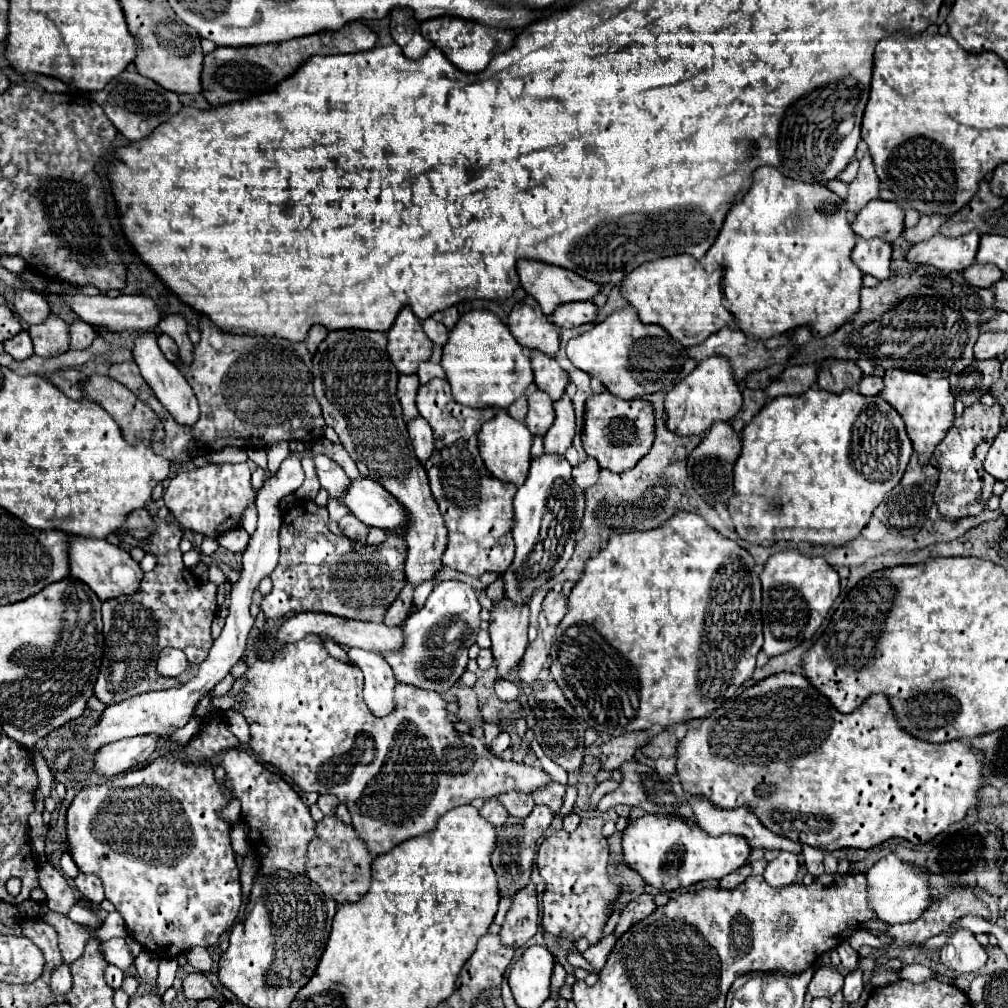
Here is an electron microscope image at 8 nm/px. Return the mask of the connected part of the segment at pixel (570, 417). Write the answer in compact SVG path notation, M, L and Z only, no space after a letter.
M568 395L554 403L556 421L544 435L544 453L564 455L574 439L574 407Z

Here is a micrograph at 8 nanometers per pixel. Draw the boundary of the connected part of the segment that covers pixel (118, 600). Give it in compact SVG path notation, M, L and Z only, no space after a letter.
M136 509L130 515L136 529L150 529L144 539L138 539L138 545L144 549L144 553L154 555L158 561L156 567L144 575L136 593L120 595L102 603L106 647L102 667L94 685L94 695L104 705L124 701L138 693L180 685L178 679L158 675L158 653L164 647L186 649L188 645L208 649L214 641L210 625L216 615L216 585L200 585L200 579L196 581L194 573L184 567L182 551L178 549L184 531L180 531L176 523L158 521L146 509Z

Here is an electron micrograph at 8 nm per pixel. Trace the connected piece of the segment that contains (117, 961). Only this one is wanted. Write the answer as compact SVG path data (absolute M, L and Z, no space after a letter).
M122 937L102 941L100 951L104 953L104 959L110 965L116 965L122 971L126 971L126 969L130 969L134 965L134 955L132 955L132 951L128 949L128 945L126 945L126 941Z

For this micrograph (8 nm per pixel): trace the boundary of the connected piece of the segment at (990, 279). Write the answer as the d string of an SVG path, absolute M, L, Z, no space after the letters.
M974 263L964 271L964 277L966 277L968 283L972 283L976 287L992 287L992 283L1000 281L1004 275L996 265L978 265L978 263Z

